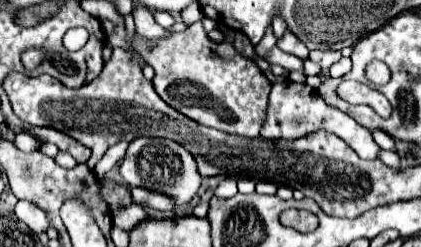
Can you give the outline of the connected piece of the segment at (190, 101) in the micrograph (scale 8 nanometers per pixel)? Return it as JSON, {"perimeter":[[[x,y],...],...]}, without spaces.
{"perimeter":[[[200,21],[192,23],[186,31],[174,33],[168,39],[152,43],[134,37],[134,49],[144,57],[144,61],[154,67],[154,89],[156,93],[178,113],[214,127],[224,133],[234,133],[242,137],[258,137],[262,129],[262,119],[266,119],[266,103],[272,83],[266,79],[262,69],[248,57],[244,57],[234,43],[226,41],[230,29],[224,29],[224,41],[212,41],[202,29]]]}

